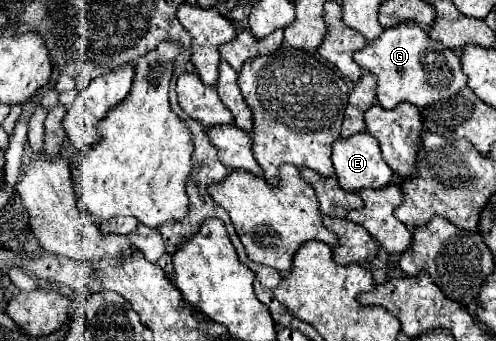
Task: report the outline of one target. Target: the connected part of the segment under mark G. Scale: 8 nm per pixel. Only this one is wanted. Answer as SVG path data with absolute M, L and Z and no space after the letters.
M402 22L400 26L384 30L376 42L372 40L366 44L364 50L356 52L354 60L360 68L370 70L378 76L378 102L386 110L396 108L396 104L400 104L400 102L410 102L418 108L426 108L426 106L432 106L434 102L456 96L458 92L462 92L468 86L468 76L462 72L460 56L456 52L444 48L442 44L436 44L436 40L432 40L428 36L428 32L416 22Z

